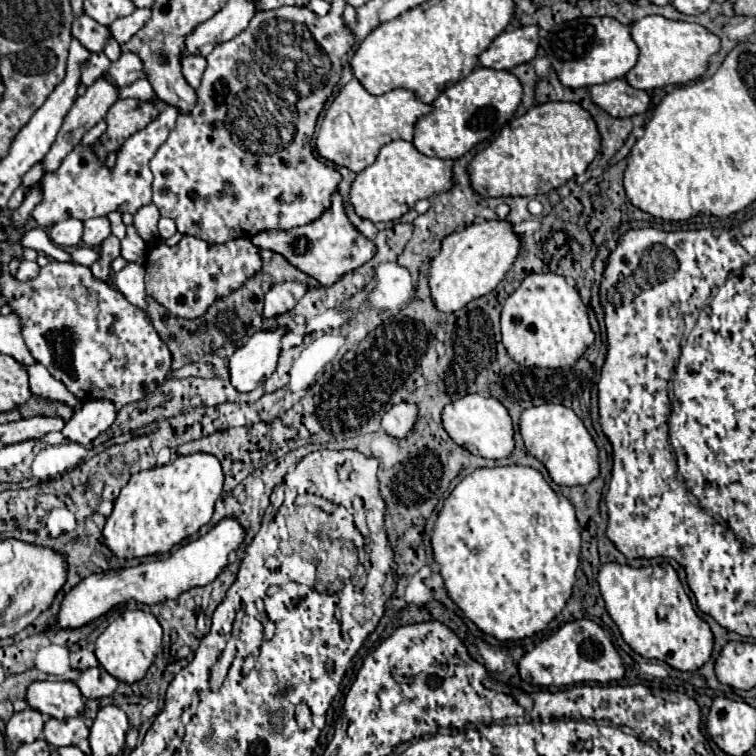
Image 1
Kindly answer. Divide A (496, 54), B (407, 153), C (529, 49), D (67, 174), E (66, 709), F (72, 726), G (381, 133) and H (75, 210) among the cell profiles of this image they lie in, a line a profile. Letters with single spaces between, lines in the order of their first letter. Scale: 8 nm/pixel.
A C
B
D H
E
F
G

